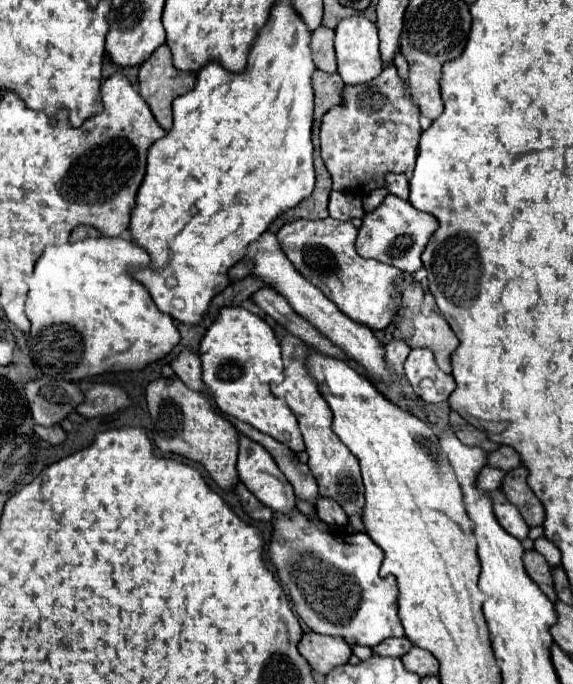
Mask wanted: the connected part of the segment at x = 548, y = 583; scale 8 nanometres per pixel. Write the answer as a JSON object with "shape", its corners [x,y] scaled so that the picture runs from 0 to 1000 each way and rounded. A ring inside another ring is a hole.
{"shape":[[[920,806],[913,814],[913,823],[916,823],[923,844],[941,855],[941,861],[955,870],[955,876],[962,882],[969,882],[972,870],[969,870],[969,858],[965,858],[962,826],[955,823],[955,817],[948,817],[948,811],[941,811],[937,806]]]}

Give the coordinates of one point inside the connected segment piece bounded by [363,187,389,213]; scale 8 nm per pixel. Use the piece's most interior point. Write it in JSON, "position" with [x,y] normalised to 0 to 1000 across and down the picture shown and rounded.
{"position":[646,295]}

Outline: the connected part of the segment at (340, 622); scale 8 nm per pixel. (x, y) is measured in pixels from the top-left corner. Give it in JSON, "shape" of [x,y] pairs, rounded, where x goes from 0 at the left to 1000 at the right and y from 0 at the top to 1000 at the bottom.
{"shape":[[[515,747],[508,756],[483,753],[476,768],[476,785],[469,797],[473,820],[480,823],[483,841],[508,873],[518,899],[532,908],[532,914],[564,928],[599,931],[609,943],[637,943],[658,946],[668,934],[703,931],[703,914],[693,902],[693,849],[689,844],[665,844],[661,826],[668,820],[668,806],[644,788],[637,779],[620,782],[578,782],[571,768],[546,759],[539,762],[532,753]]]}

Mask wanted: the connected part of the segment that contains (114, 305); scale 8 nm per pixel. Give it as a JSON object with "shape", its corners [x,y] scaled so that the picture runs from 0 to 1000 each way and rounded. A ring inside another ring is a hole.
{"shape":[[[166,346],[131,355],[113,355],[106,361],[82,361],[51,405],[51,428],[44,443],[44,458],[54,469],[54,484],[47,504],[61,519],[58,528],[68,539],[110,557],[134,557],[145,551],[162,551],[183,542],[236,542],[253,534],[288,522],[309,501],[312,484],[305,466],[274,452],[260,425],[236,411],[225,393],[260,390],[260,370],[225,349],[211,346]]]}

